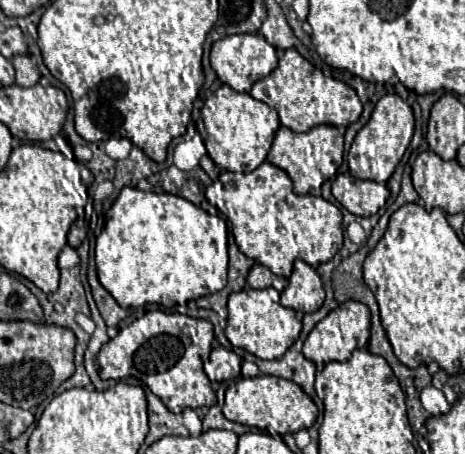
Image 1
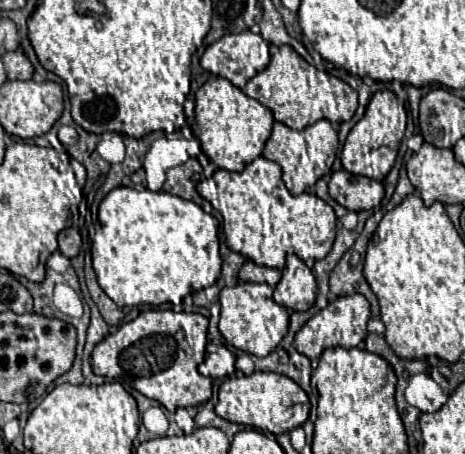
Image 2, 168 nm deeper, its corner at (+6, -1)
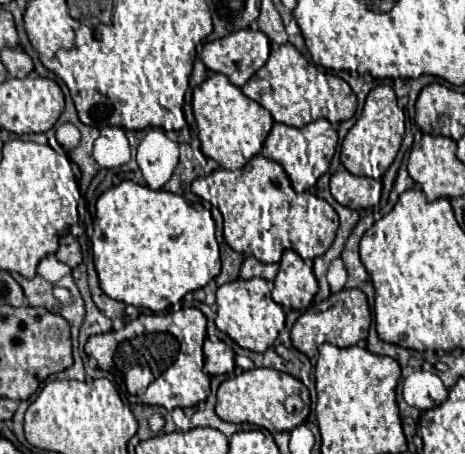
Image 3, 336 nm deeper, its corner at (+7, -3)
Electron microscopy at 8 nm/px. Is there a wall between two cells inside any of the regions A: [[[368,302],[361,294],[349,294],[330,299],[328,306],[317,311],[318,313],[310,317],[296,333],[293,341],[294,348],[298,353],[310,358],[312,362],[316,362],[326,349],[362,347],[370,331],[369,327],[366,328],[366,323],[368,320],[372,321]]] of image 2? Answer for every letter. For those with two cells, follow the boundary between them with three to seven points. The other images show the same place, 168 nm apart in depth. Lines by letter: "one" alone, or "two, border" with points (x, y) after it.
A: one

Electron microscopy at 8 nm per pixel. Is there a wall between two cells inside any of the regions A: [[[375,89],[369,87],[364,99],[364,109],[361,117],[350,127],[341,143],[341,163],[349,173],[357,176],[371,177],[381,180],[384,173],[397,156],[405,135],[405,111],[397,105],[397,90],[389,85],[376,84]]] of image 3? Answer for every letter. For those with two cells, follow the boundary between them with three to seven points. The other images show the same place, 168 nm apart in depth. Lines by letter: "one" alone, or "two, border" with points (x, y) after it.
A: one

